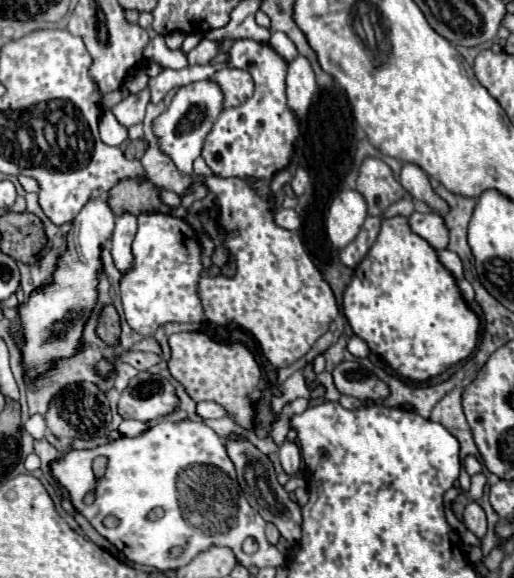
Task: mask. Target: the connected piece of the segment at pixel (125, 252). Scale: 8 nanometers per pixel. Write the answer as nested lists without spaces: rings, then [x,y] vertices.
[[[132,213],[116,215],[116,227],[110,239],[110,253],[120,273],[124,273],[132,263],[130,245],[132,245],[134,235],[136,235],[136,217]]]

